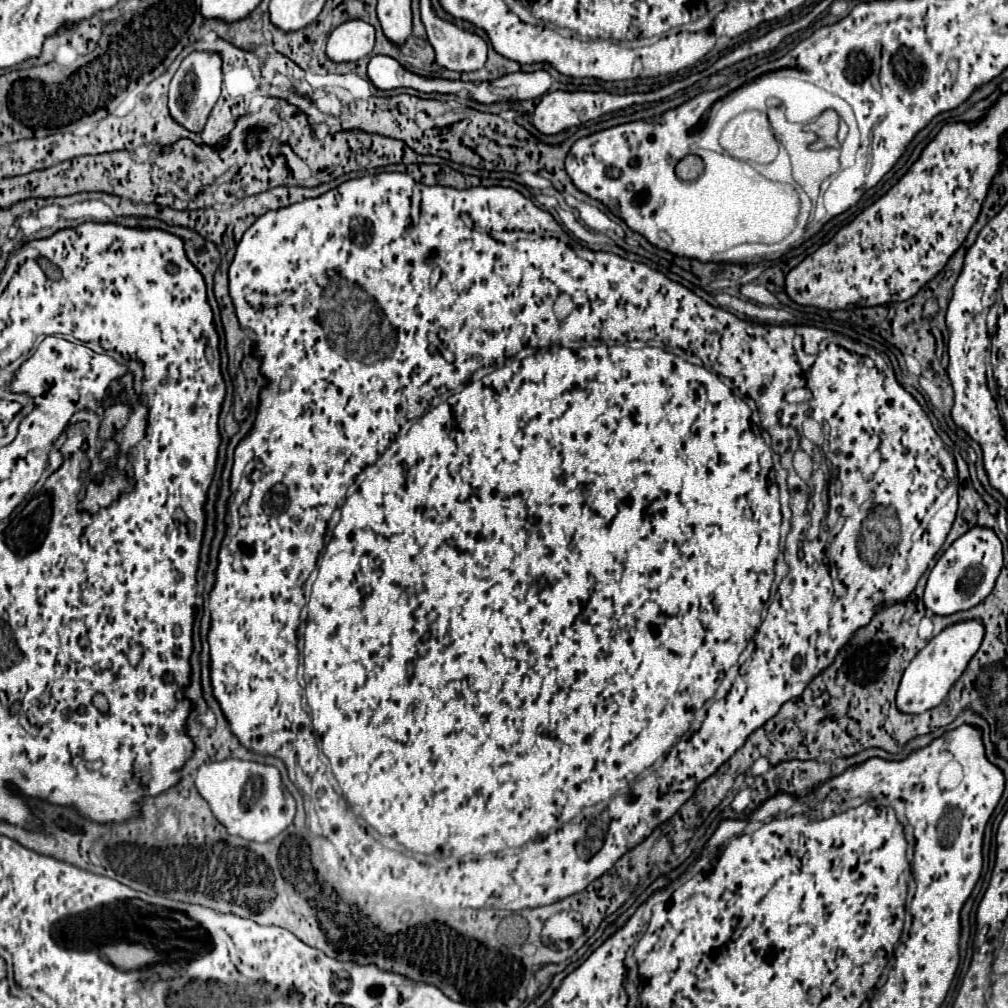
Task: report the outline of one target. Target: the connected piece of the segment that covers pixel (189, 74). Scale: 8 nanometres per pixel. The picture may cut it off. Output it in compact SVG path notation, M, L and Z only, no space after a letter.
M193 52L181 62L181 66L175 72L171 86L169 86L171 118L189 132L201 132L205 128L205 122L207 122L215 102L219 100L219 94L221 94L221 58L219 58L219 54Z

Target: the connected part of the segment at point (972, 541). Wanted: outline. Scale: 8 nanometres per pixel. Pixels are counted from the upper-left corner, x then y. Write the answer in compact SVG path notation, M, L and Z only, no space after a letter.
M971 528L967 534L957 538L949 550L937 560L931 570L923 594L923 604L937 616L951 616L961 610L969 610L985 600L1003 568L1003 548L997 534L989 528Z

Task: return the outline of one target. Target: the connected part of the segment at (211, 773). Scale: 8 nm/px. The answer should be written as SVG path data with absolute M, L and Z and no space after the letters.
M237 758L209 762L199 766L195 788L209 804L215 820L223 824L229 834L251 842L267 842L275 838L293 822L295 816L295 800L281 784L281 776L275 766L243 762Z

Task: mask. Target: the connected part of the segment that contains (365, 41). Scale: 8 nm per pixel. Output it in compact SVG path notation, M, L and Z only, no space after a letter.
M349 20L337 26L327 40L327 58L331 62L357 62L371 54L375 30L363 20Z

